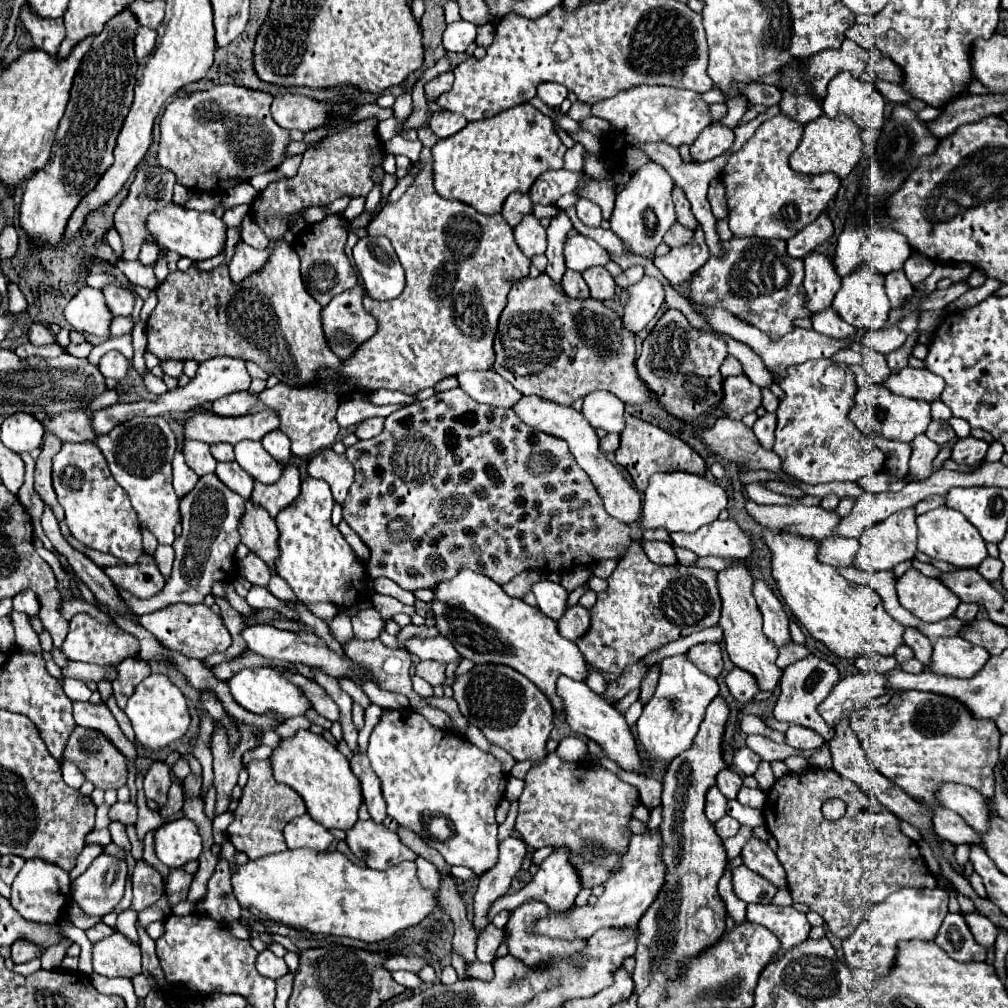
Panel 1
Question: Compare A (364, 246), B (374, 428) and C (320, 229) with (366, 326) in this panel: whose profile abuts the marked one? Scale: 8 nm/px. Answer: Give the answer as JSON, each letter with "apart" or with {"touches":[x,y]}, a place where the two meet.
{"A":{"touches":[356,265]},"B":"apart","C":{"touches":[353,268]}}

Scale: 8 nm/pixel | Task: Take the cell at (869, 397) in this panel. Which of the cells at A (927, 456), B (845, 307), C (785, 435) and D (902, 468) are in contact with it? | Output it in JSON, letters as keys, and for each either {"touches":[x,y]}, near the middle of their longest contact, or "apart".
{"A":{"touches":[915,436]},"B":"apart","C":{"touches":[851,420]},"D":{"touches":[889,439]}}

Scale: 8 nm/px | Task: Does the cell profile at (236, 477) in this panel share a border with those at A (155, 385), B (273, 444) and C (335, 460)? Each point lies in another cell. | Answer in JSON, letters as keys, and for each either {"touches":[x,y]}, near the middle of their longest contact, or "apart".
{"A":"apart","B":"apart","C":"apart"}

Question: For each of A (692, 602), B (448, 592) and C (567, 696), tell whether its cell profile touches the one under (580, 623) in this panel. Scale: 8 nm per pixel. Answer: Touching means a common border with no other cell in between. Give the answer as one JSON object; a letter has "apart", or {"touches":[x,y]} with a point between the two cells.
{"A":{"touches":[588,629]},"B":{"touches":[562,635]},"C":"apart"}

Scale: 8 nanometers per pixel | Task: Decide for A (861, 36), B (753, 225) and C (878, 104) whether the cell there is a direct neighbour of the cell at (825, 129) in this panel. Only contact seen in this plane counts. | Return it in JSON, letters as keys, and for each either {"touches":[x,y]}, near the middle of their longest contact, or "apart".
{"A":"apart","B":{"touches":[803,172]},"C":{"touches":[846,116]}}

